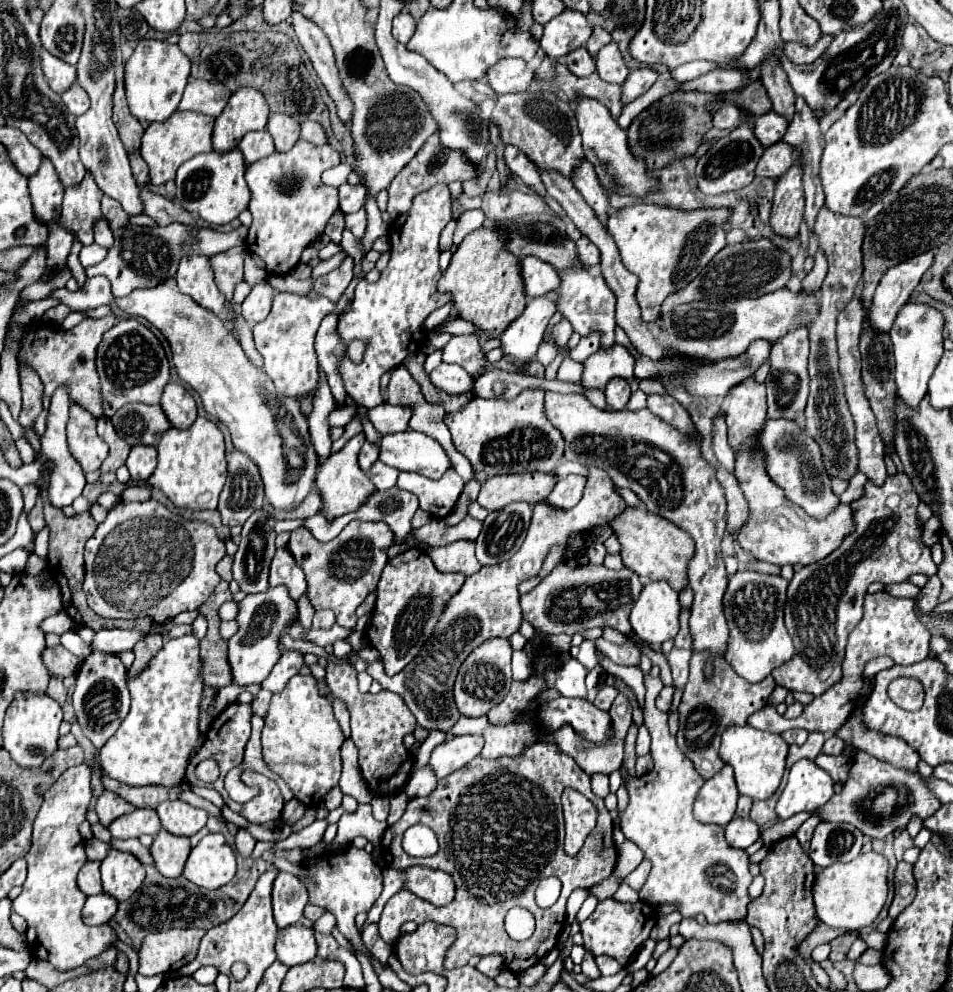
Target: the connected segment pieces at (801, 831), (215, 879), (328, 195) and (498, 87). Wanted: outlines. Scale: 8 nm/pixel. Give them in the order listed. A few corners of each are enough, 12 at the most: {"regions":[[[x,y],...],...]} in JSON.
{"regions":[[[812,815],[795,834],[807,855],[813,831],[820,822]],[[221,833],[191,849],[183,877],[219,889],[235,875],[235,851]],[[297,141],[245,169],[247,247],[291,273],[337,211],[331,145]],[[503,59],[487,69],[495,93],[527,91],[533,71],[523,59]]]}

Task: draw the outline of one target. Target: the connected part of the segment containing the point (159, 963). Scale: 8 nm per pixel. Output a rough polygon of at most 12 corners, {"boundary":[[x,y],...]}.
{"boundary":[[205,929],[147,935],[139,973],[177,971],[195,959]]}

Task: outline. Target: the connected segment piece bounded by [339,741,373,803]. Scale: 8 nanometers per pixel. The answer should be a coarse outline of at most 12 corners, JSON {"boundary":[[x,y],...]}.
{"boundary":[[353,741],[341,747],[343,795],[371,803],[373,793],[359,775]]}

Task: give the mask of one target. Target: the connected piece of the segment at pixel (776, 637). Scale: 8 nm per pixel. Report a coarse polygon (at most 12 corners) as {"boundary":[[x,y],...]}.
{"boundary":[[737,571],[723,597],[727,663],[759,683],[795,655],[787,581]]}

